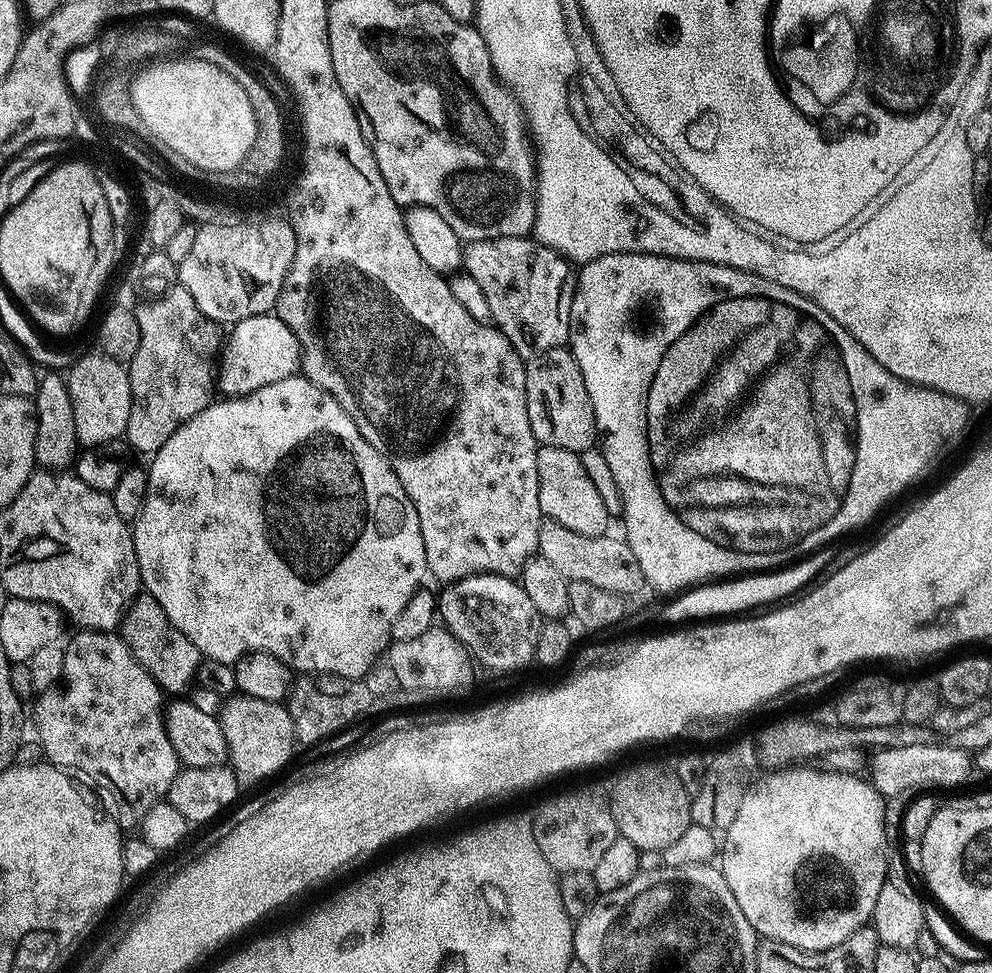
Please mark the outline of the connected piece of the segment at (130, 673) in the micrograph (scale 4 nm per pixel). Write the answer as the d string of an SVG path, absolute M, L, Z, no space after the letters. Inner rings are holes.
M83 630L75 634L77 636L64 648L60 683L35 697L35 735L44 748L45 761L53 769L76 778L85 776L90 783L112 795L113 802L124 811L126 819L139 822L154 805L167 797L176 776L182 771L178 754L164 728L165 693L136 661L119 635Z

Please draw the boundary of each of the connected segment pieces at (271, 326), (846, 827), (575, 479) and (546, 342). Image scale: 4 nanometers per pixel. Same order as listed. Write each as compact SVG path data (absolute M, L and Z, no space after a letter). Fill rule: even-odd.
M279 315L242 318L242 322L231 325L229 332L232 333L229 336L227 333L218 357L218 390L220 386L221 397L249 396L262 390L262 386L282 382L282 378L290 378L301 371L300 343Z
M808 766L801 772L796 770L776 770L769 780L761 782L757 788L749 787L742 798L742 810L730 822L727 832L722 836L722 847L718 852L718 867L726 878L726 886L730 886L730 894L738 901L742 914L746 914L746 922L756 931L757 937L766 940L777 940L786 946L794 946L800 952L828 952L834 946L846 942L850 934L865 927L872 920L878 902L878 894L882 894L882 886L888 878L888 836L884 833L884 816L886 804L879 792L867 779L859 780L856 776L848 776L844 770L827 770L828 772L811 772Z
M539 445L538 454L538 502L541 513L547 519L574 530L574 534L583 536L603 536L609 531L610 517L598 494L594 482L586 475L582 467L580 453L561 450L558 446Z
M511 236L493 240L473 240L464 244L466 275L474 278L486 294L492 324L510 342L512 349L527 362L546 350L568 343L568 319L576 289L569 261L535 238Z

